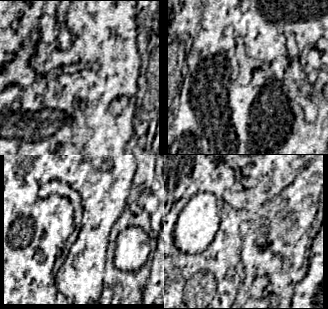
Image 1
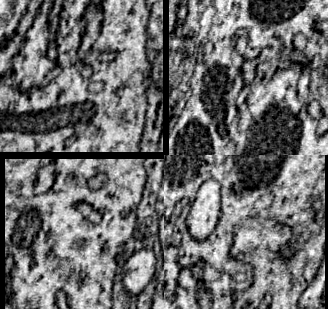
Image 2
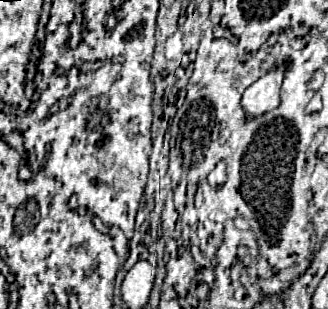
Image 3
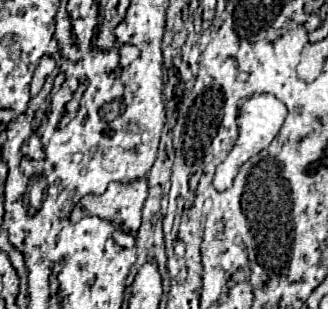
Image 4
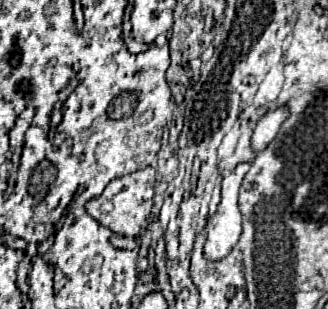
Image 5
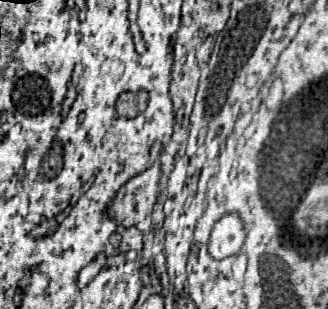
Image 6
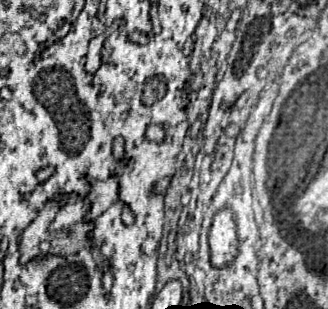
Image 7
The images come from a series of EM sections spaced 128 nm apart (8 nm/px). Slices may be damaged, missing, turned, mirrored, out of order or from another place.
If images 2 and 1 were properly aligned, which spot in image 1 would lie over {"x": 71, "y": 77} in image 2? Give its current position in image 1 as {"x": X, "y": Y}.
{"x": 67, "y": 80}

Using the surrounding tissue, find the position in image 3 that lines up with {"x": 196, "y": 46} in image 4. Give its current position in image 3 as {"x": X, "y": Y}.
{"x": 198, "y": 39}

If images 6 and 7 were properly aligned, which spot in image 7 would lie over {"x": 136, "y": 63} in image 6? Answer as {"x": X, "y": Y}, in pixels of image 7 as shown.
{"x": 150, "y": 54}

